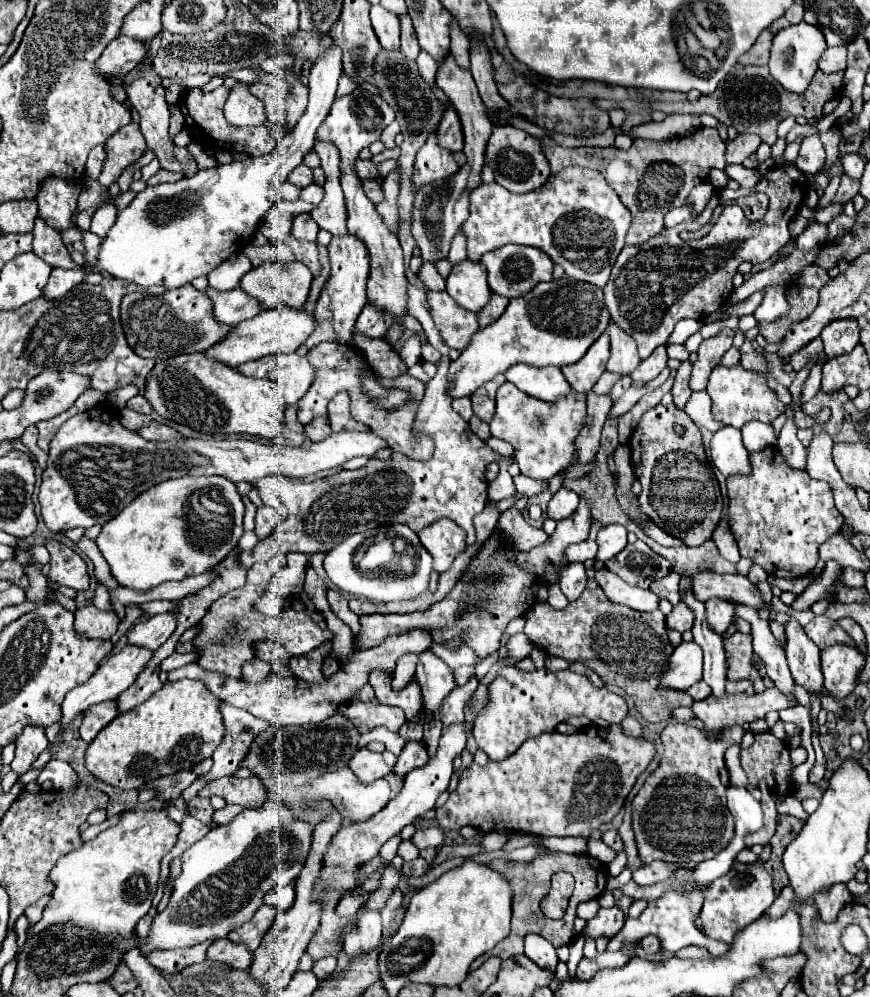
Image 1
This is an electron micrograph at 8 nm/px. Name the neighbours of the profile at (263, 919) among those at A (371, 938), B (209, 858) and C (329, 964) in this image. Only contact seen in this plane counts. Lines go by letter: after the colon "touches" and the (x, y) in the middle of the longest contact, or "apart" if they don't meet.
A: apart
B: touches (244, 922)
C: apart

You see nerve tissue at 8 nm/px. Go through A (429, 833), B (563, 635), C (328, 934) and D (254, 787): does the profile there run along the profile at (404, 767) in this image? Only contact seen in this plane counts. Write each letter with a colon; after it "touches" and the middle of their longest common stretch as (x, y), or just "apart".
A: apart
B: apart
C: touches (416, 768)
D: apart

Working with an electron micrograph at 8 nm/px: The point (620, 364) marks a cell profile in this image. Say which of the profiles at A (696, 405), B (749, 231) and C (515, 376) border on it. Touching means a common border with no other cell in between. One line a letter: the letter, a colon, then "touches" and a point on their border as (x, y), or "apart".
A: apart
B: touches (628, 335)
C: apart

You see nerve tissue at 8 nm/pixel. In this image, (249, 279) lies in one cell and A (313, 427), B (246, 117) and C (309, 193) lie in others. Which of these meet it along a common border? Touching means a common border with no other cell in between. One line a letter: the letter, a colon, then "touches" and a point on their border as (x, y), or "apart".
A: apart
B: apart
C: apart

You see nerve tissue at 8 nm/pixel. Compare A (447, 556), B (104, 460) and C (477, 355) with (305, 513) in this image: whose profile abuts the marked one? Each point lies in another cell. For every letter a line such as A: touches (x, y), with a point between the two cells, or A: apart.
A: touches (453, 522)
B: touches (287, 476)
C: touches (449, 381)

